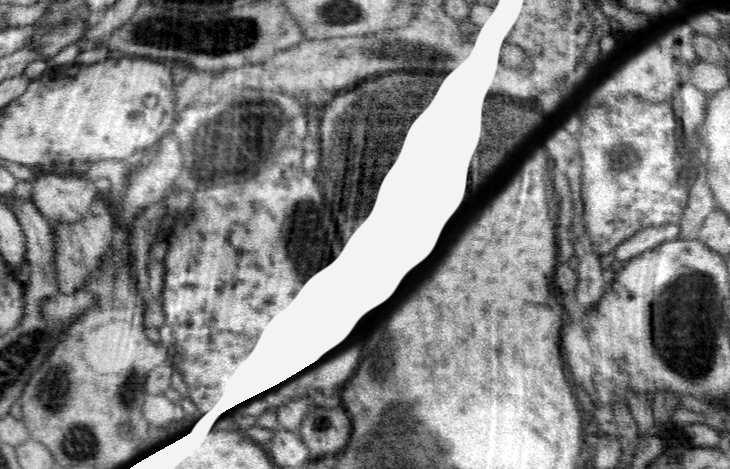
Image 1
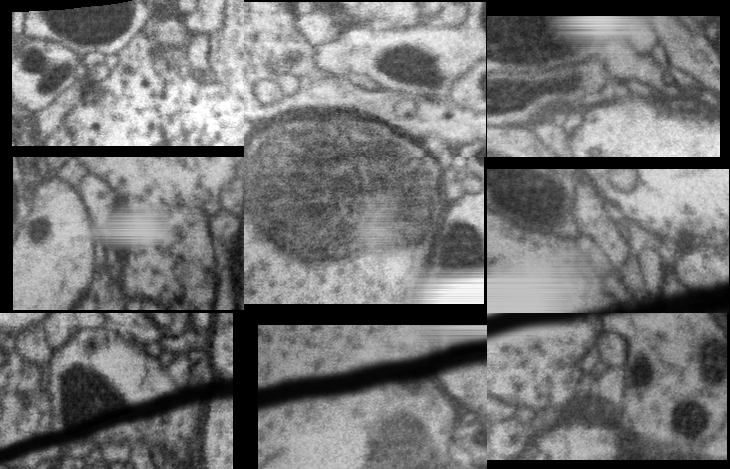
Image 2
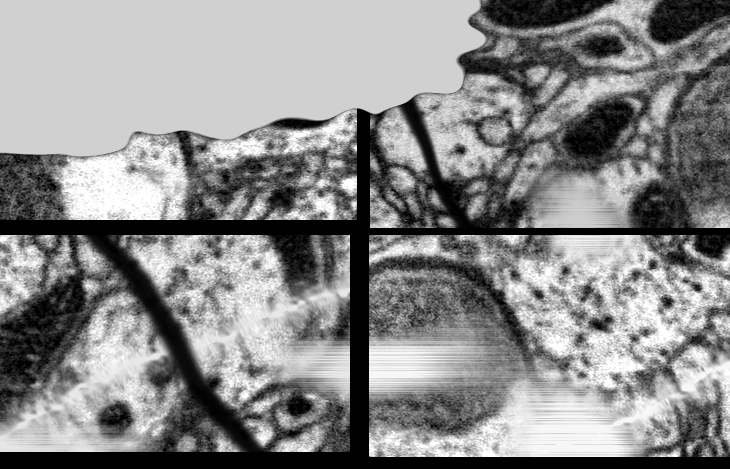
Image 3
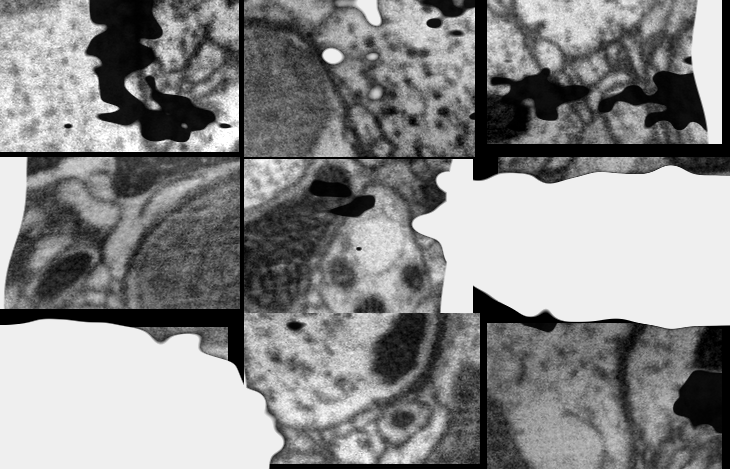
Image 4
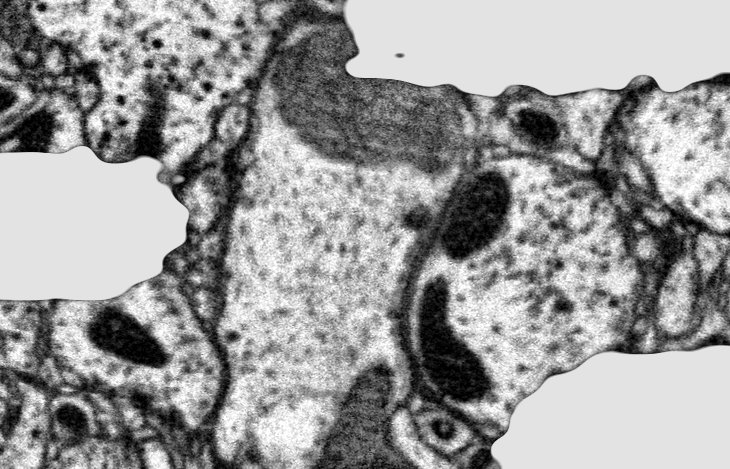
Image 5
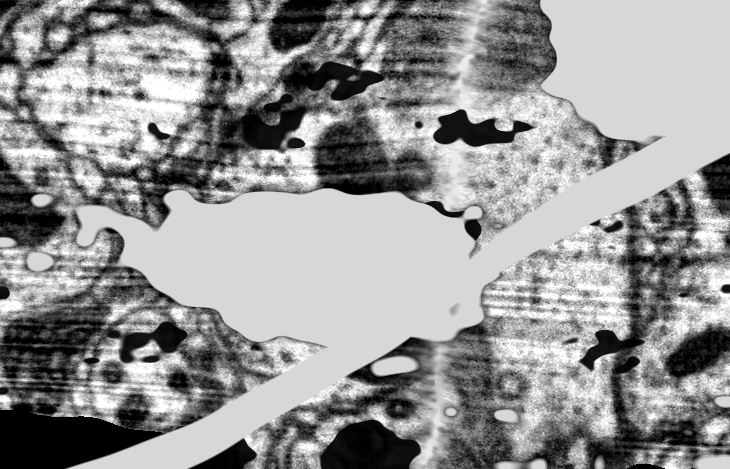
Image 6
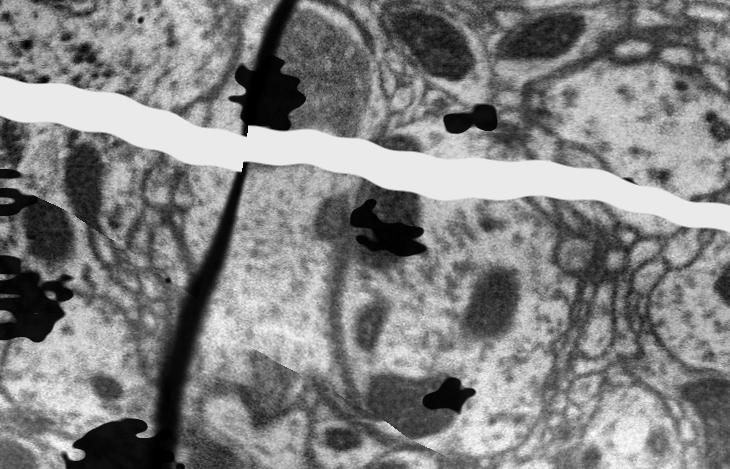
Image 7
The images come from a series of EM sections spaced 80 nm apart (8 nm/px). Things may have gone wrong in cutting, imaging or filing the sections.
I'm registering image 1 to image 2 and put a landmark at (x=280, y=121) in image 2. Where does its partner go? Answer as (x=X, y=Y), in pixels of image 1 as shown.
(x=512, y=91)

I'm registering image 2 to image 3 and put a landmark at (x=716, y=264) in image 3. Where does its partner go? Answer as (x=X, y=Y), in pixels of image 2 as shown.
(x=46, y=92)

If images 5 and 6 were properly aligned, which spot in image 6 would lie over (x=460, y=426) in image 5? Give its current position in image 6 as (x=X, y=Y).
(x=373, y=405)

